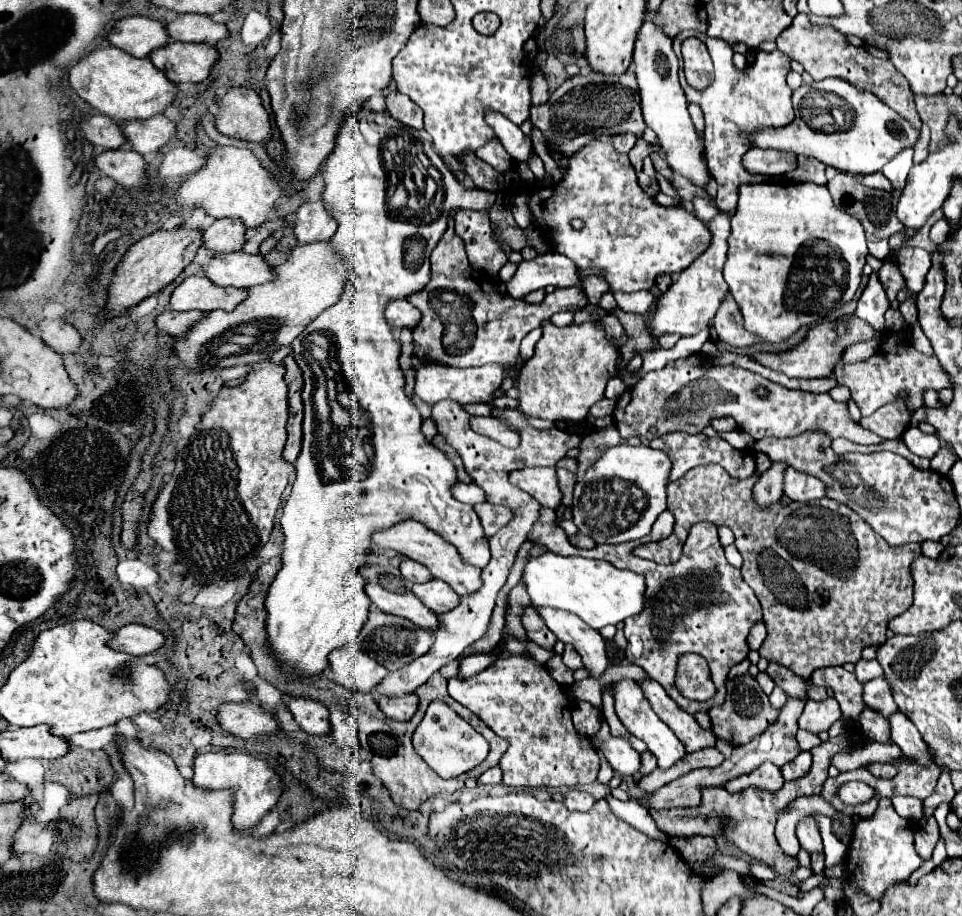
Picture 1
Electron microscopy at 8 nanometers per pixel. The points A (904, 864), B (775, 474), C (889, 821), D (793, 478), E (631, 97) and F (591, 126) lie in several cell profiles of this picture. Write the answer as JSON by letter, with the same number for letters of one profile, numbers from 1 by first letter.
{"A":1,"B":2,"C":1,"D":3,"E":4,"F":4}

